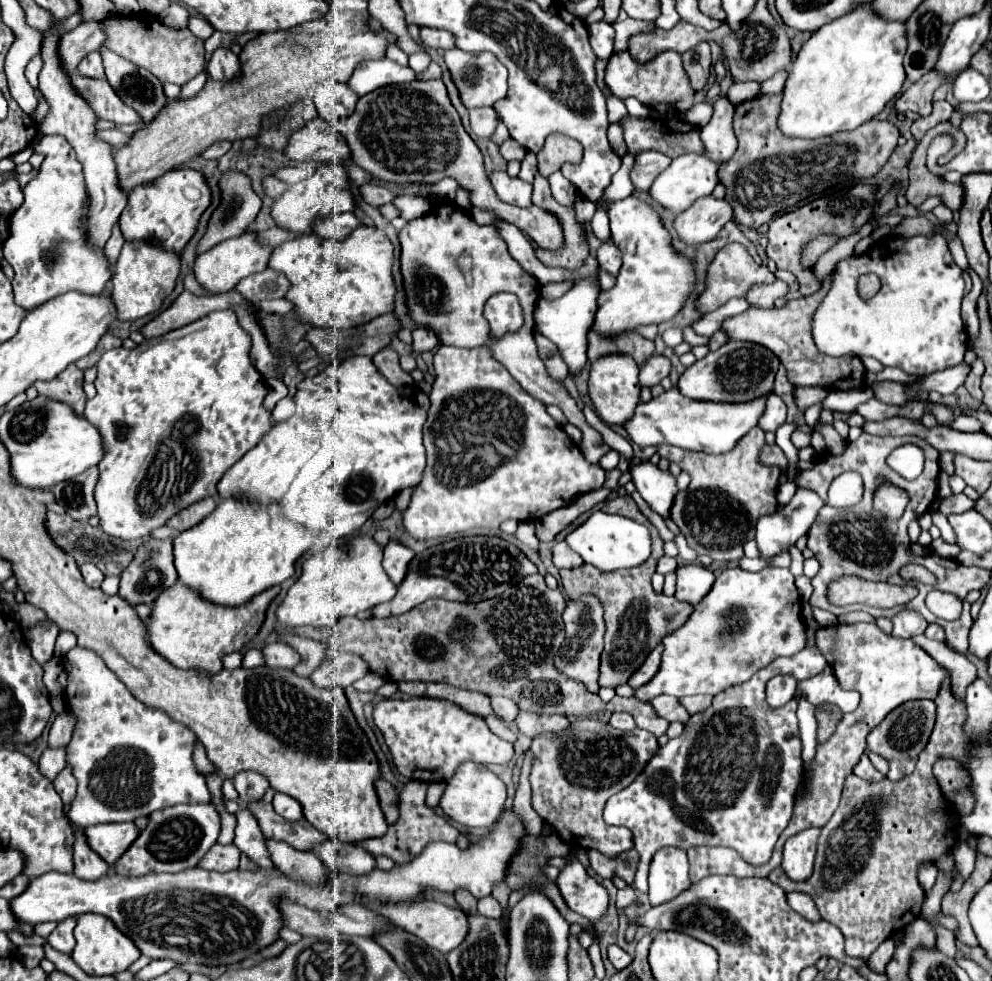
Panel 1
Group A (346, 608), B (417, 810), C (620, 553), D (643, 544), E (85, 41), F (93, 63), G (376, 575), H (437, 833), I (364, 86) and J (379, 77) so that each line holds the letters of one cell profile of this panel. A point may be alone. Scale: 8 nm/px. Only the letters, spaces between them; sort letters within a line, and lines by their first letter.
A G
B H
C D
E
F
I J

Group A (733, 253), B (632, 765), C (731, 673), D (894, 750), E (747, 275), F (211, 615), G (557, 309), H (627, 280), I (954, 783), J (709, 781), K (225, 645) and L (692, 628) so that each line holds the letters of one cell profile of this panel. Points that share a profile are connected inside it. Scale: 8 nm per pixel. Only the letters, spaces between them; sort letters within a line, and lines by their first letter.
A E
B
C L
D
F K
G
H
I
J

